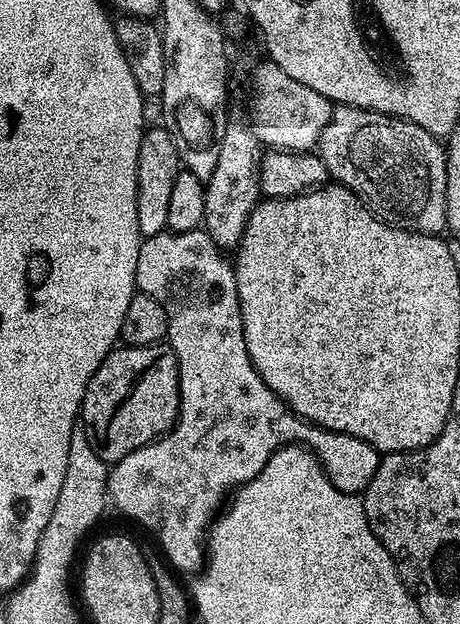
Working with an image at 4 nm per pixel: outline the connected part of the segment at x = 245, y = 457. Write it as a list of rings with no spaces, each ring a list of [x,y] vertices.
[[[165,230],[157,236],[147,237],[138,250],[136,287],[143,295],[157,300],[166,310],[166,343],[178,358],[180,367],[180,413],[169,432],[111,465],[107,499],[111,507],[113,504],[122,515],[129,516],[134,523],[141,524],[146,531],[152,532],[153,538],[164,551],[163,559],[177,573],[196,574],[203,569],[208,529],[212,527],[212,521],[221,511],[226,497],[256,477],[266,462],[270,462],[272,455],[287,444],[297,443],[313,452],[330,482],[338,486],[338,490],[363,493],[370,478],[374,478],[374,470],[378,470],[382,454],[370,446],[370,442],[354,438],[354,434],[342,434],[319,428],[317,424],[309,424],[288,405],[283,404],[274,390],[266,386],[266,382],[262,382],[246,350],[236,269],[233,261],[211,240],[208,232]]]

